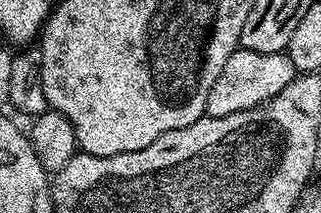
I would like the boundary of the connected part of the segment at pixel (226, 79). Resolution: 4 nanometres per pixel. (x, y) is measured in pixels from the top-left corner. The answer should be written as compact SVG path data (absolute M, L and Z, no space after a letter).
M239 47L231 59L227 59L223 71L219 71L219 79L215 79L215 84L211 86L205 112L210 117L222 117L254 109L279 95L279 91L283 91L283 87L287 87L287 83L291 83L296 76L298 71L291 63L288 52L260 53Z

